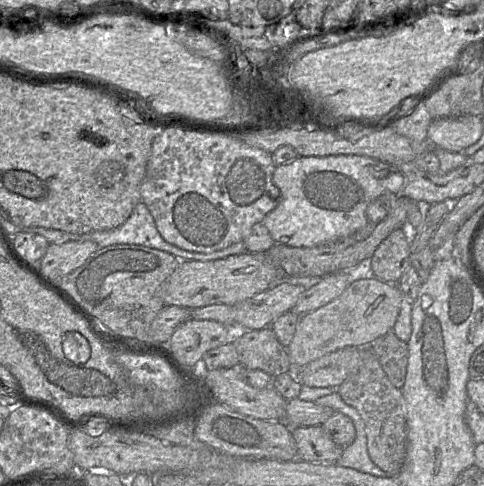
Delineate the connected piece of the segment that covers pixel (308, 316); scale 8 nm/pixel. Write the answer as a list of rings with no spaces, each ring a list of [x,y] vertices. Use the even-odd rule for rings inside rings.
[[[377,278],[357,279],[350,283],[340,296],[328,304],[300,316],[294,337],[286,348],[293,368],[303,367],[331,352],[345,347],[369,346],[376,338],[393,329],[399,315],[403,295],[396,284]]]

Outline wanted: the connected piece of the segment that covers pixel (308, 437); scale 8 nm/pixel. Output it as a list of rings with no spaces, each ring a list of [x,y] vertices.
[[[319,426],[291,428],[297,447],[297,459],[311,463],[336,464],[343,448],[337,445]]]

